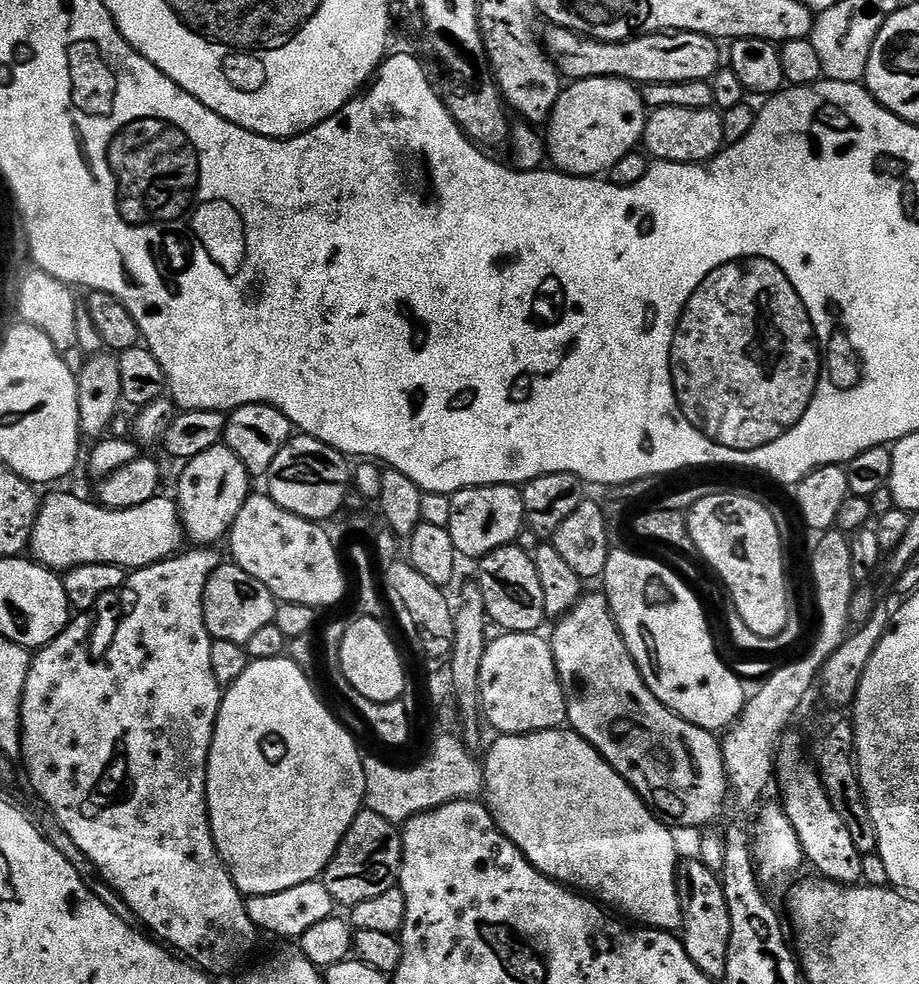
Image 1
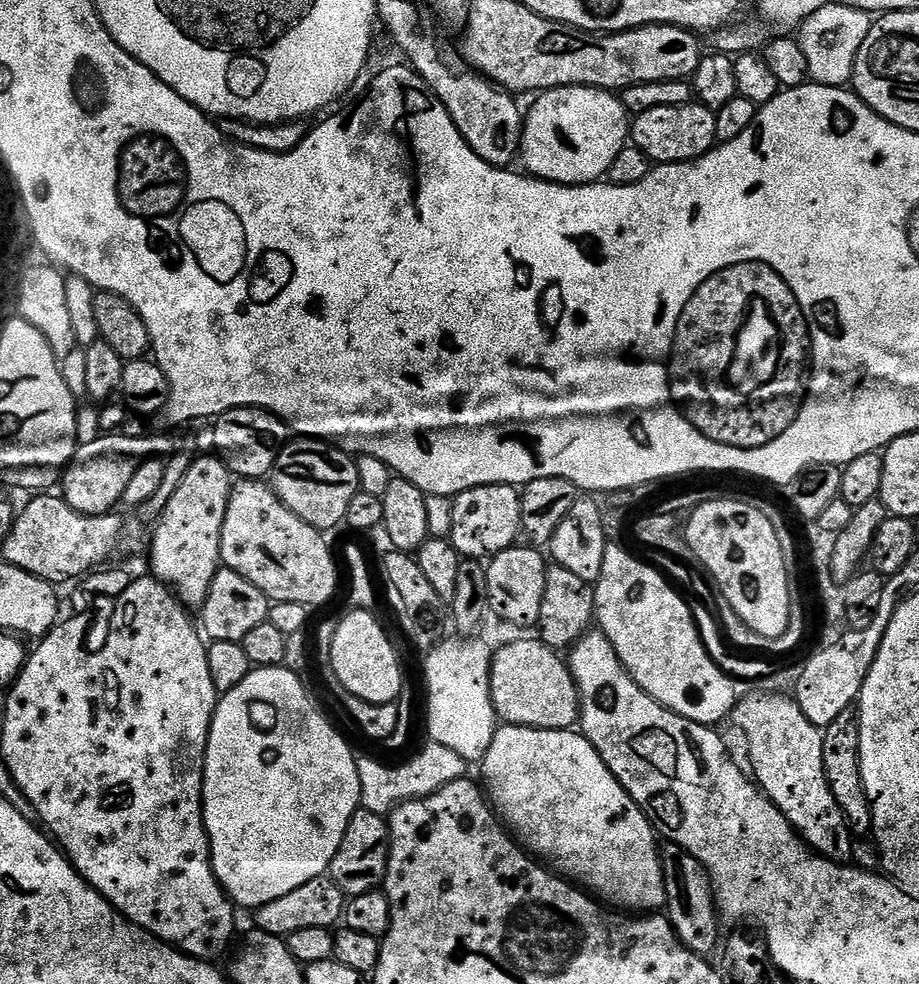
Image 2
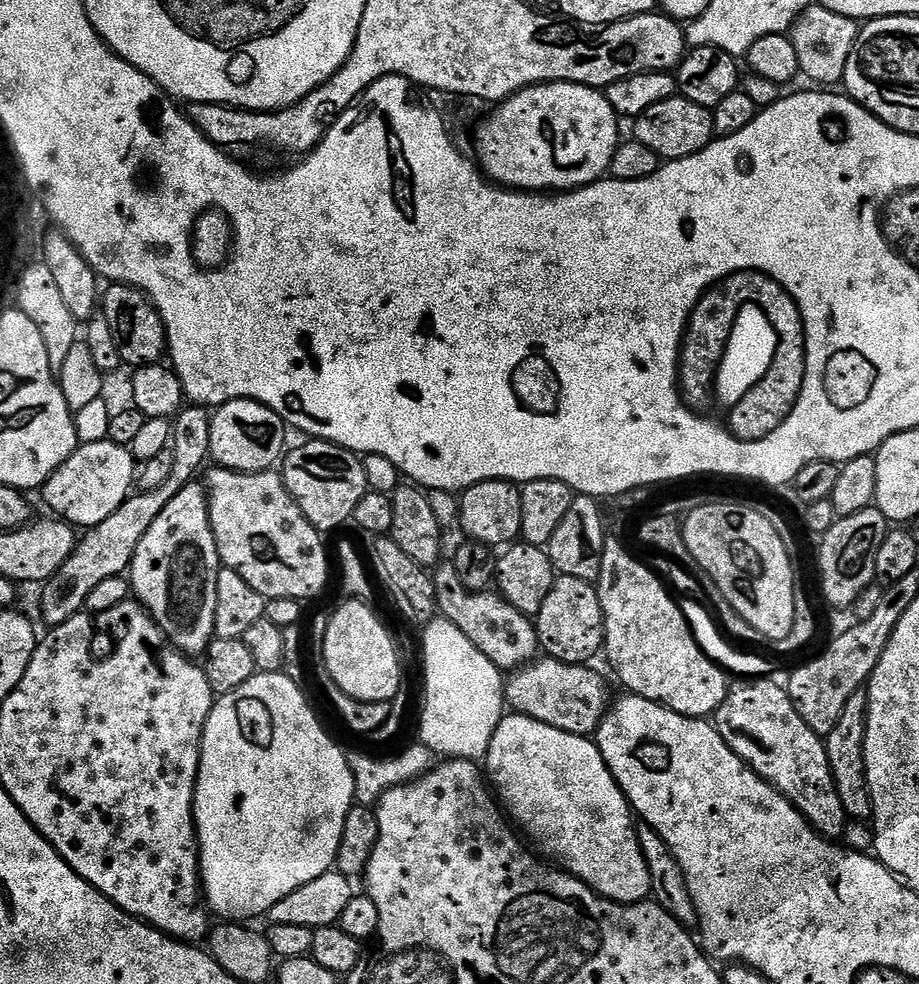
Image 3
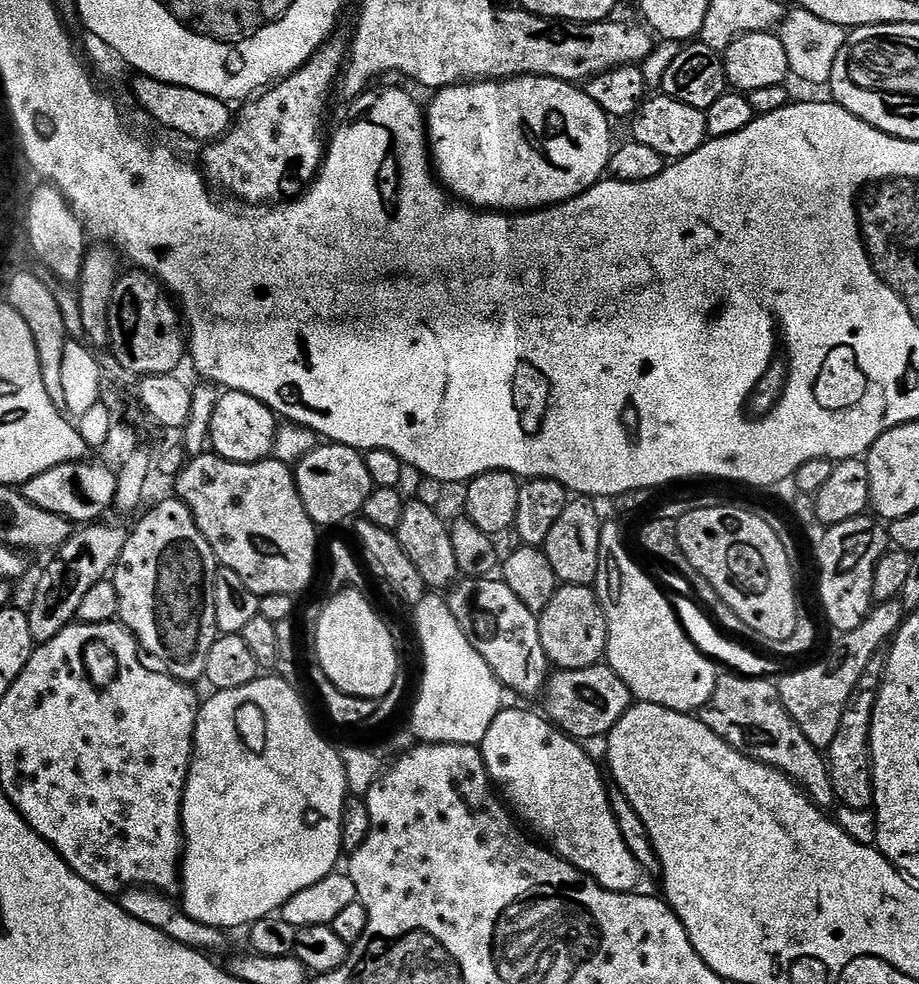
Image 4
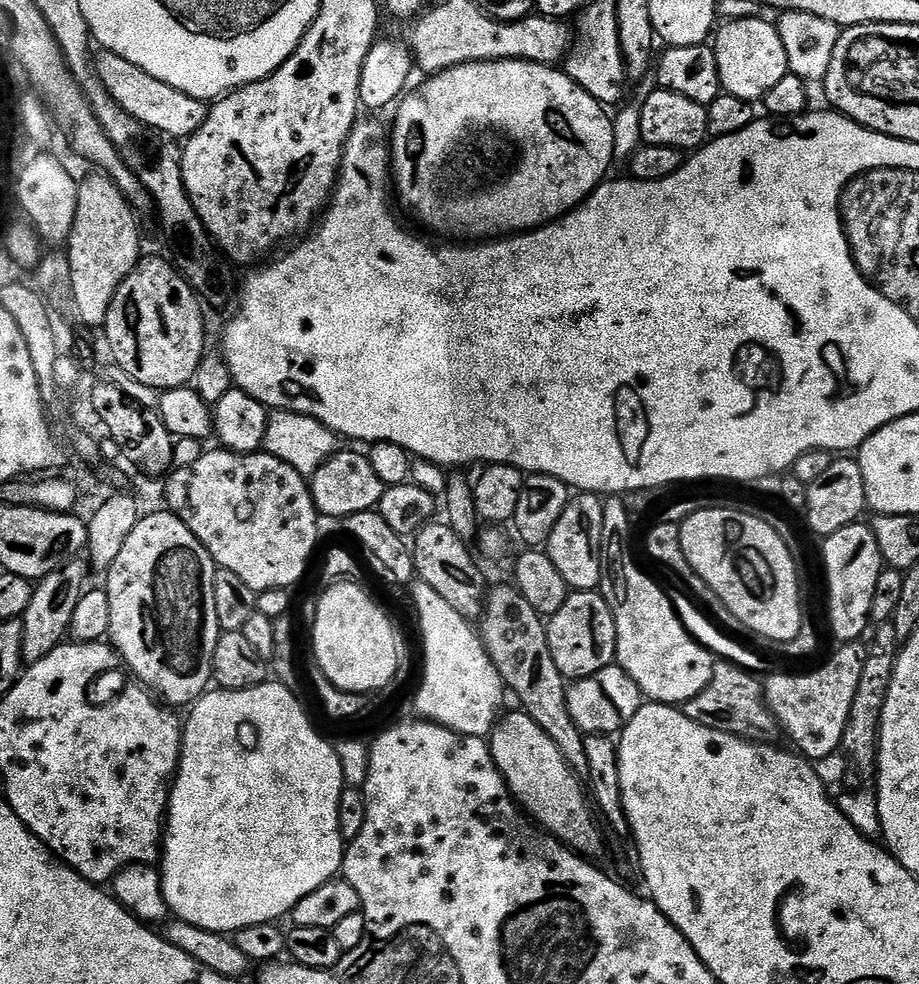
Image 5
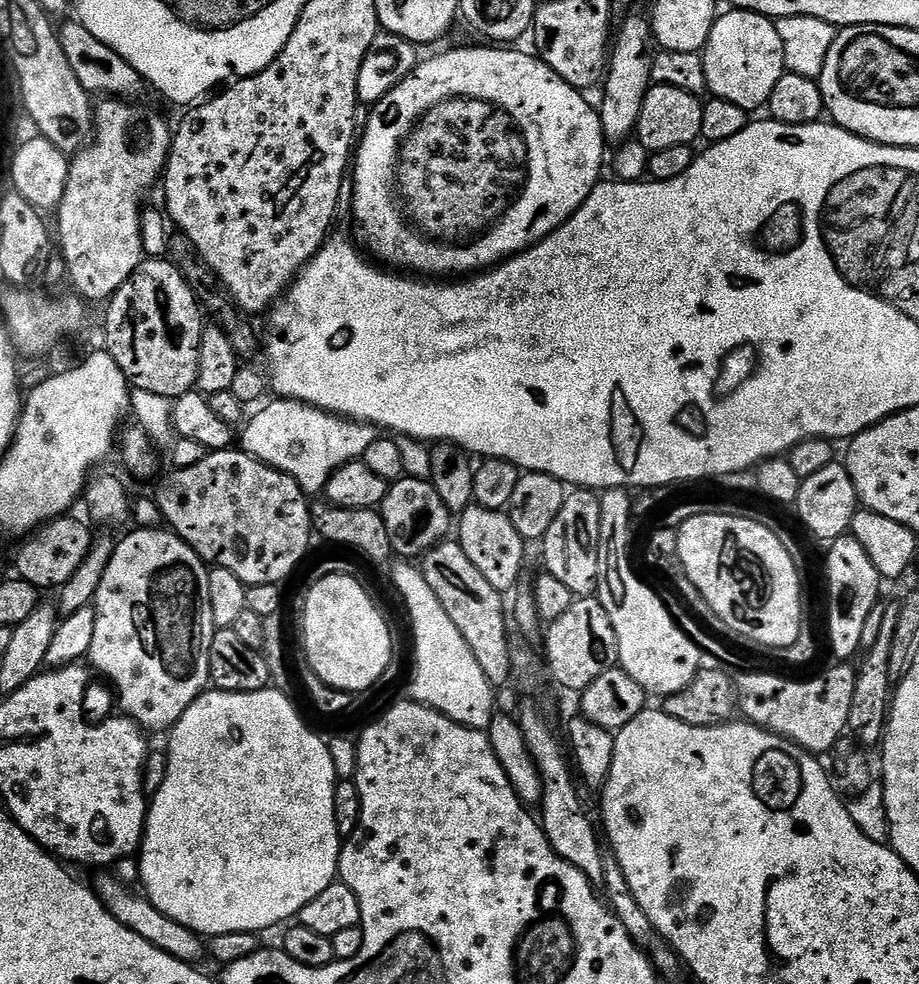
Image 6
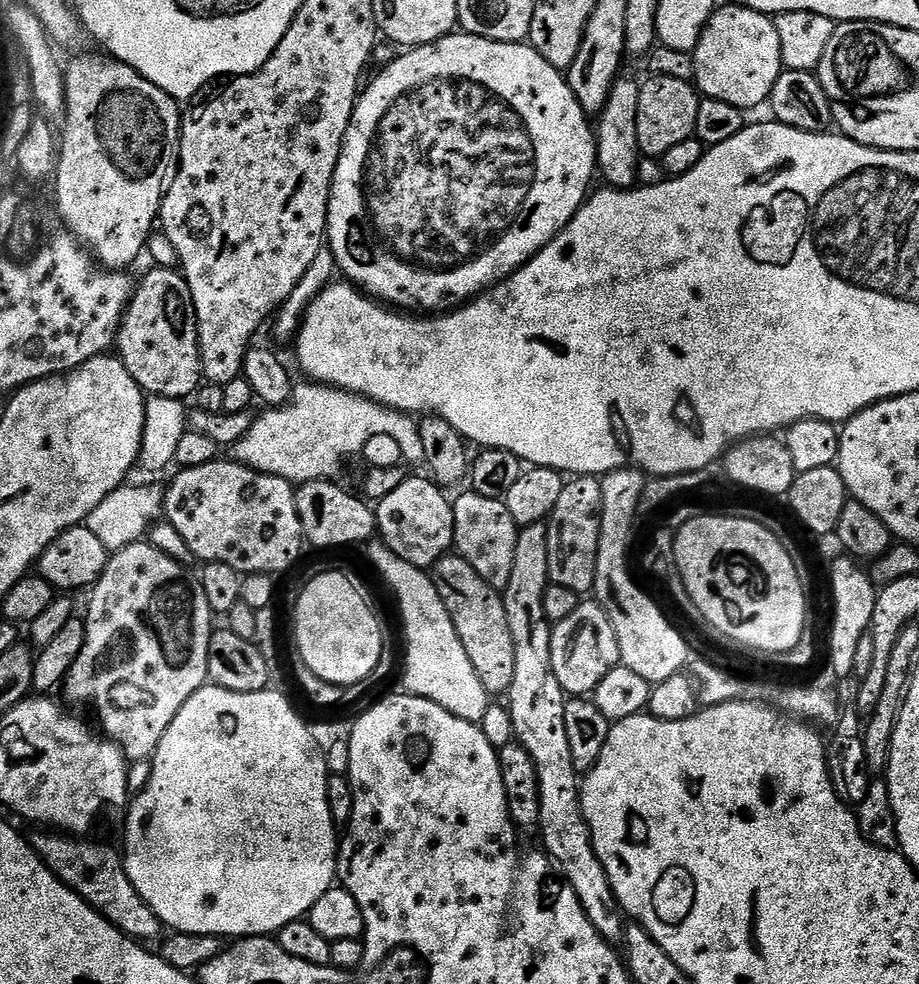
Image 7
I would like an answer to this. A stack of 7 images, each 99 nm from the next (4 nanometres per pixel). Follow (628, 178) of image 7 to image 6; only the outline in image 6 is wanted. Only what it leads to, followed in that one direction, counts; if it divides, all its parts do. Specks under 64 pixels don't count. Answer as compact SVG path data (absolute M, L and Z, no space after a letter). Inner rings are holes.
M647 15L644 16L628 16L620 24L620 29L615 29L614 39L610 44L610 55L606 65L606 75L602 81L602 89L604 88L604 97L598 103L598 111L600 113L600 121L602 122L602 130L604 131L605 141L609 145L619 146L629 139L635 133L636 123L642 114L642 102L646 102L646 94L648 89L652 87L652 58L654 55L654 37L652 34L652 26Z

